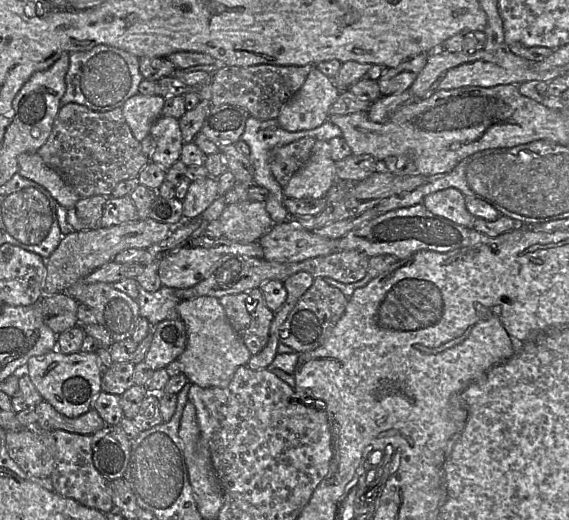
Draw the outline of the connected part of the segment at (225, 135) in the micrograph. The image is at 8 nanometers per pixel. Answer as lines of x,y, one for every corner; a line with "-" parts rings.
211,105
200,133
218,144
235,145
244,132
249,116
248,111
235,105

